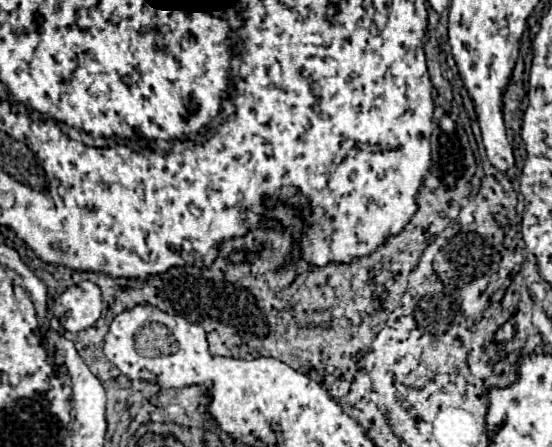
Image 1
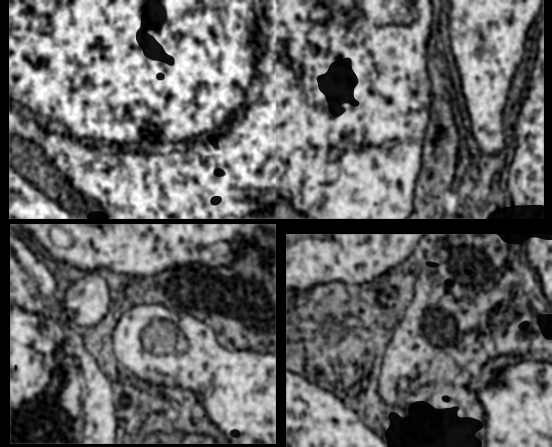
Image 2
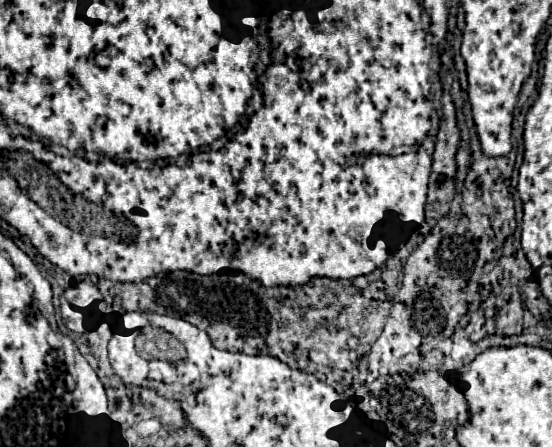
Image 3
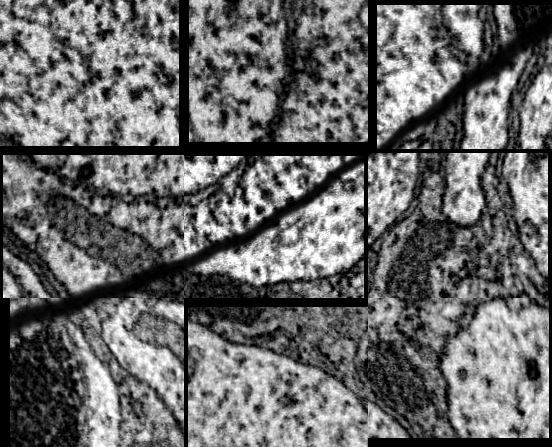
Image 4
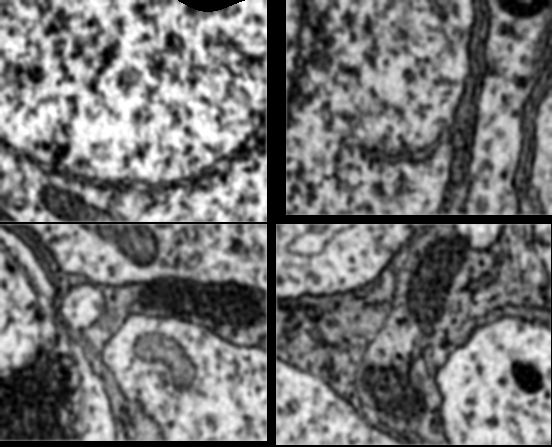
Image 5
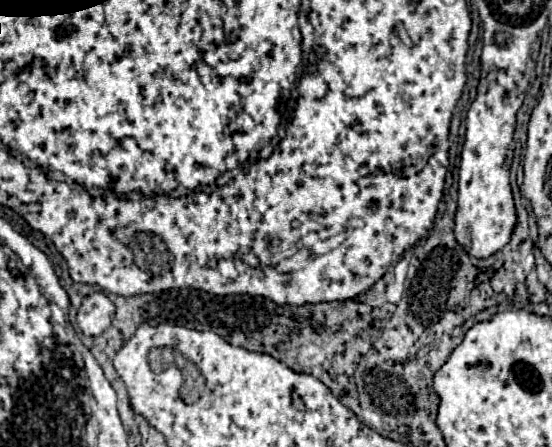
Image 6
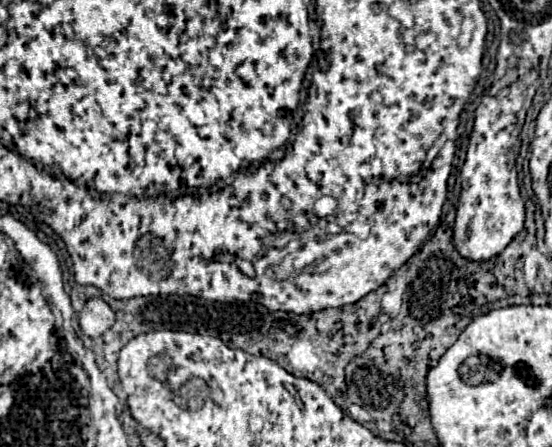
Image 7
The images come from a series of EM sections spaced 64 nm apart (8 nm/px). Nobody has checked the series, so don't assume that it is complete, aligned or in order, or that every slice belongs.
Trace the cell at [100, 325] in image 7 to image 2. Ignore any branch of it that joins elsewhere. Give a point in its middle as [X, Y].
[87, 302]

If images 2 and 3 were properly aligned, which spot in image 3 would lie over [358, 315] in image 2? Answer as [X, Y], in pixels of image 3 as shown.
[348, 305]

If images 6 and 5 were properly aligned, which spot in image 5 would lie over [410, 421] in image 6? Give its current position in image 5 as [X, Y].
[408, 418]

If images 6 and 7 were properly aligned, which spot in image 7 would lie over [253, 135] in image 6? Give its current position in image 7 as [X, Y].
[255, 133]

